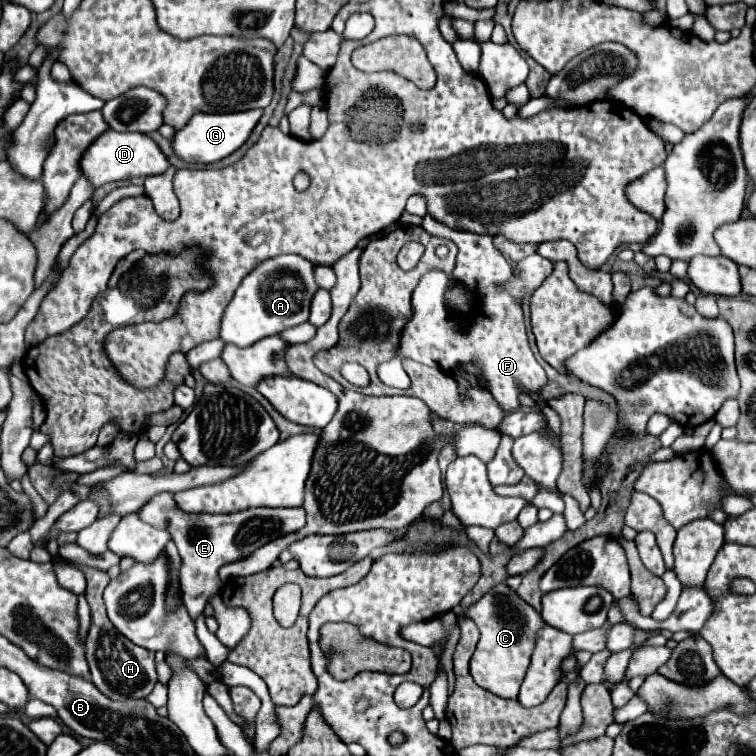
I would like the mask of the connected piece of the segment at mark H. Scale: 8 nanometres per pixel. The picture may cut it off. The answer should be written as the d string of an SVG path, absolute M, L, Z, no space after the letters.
M78 567L86 575L86 601L92 609L92 627L86 637L86 661L90 665L92 683L110 699L144 699L156 685L156 665L154 665L154 653L148 649L142 649L128 641L122 633L118 633L104 609L102 593L106 585L110 583L110 577L106 571L94 569L94 567Z

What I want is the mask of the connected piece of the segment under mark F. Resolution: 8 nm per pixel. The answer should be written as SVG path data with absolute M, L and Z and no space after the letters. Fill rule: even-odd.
M430 215L422 217L422 227L432 235L452 239L458 245L458 259L450 275L440 269L432 269L424 273L422 281L416 285L412 295L414 315L402 331L400 355L428 363L444 373L450 373L456 365L478 363L486 389L492 393L496 403L500 403L506 413L516 411L520 407L520 393L538 393L546 385L546 373L534 359L528 345L520 303L504 291L504 283L512 277L512 267L494 247L494 237L490 235L458 231ZM450 281L458 281L474 295L474 305L468 315L459 315L446 307L444 293Z

